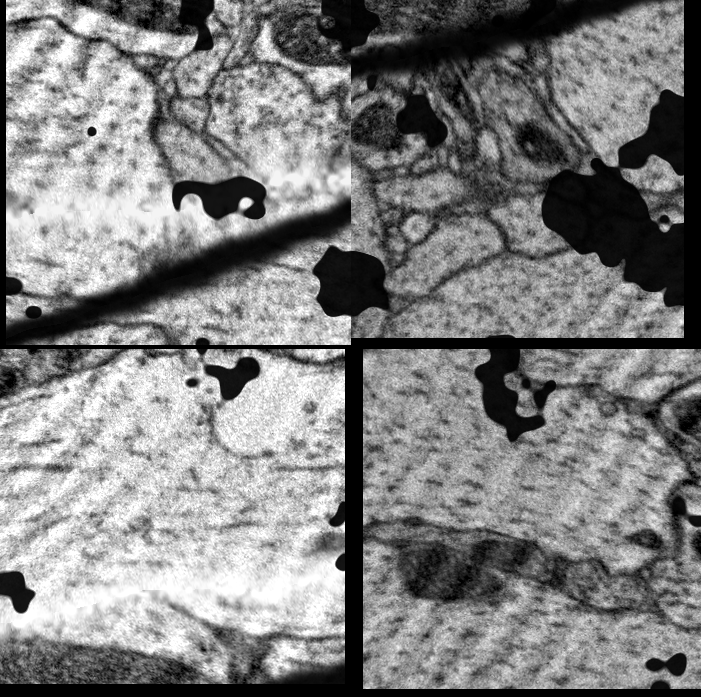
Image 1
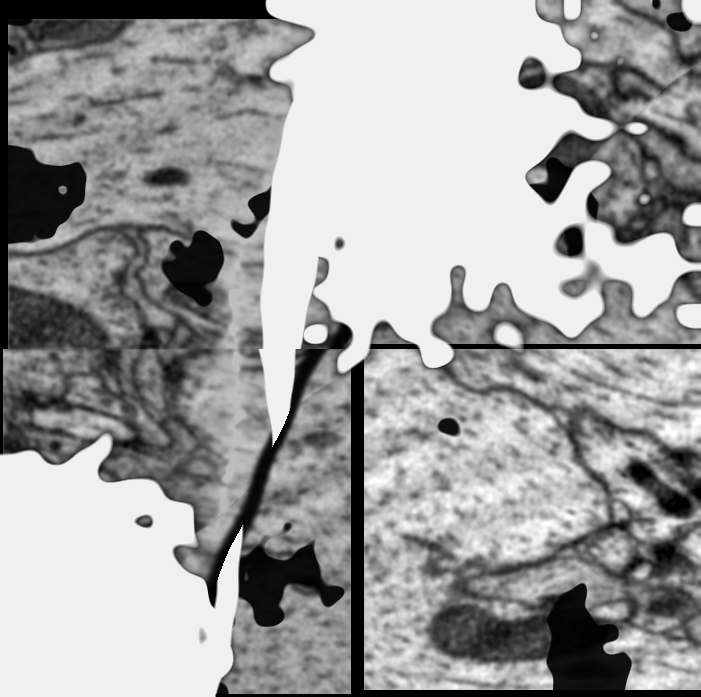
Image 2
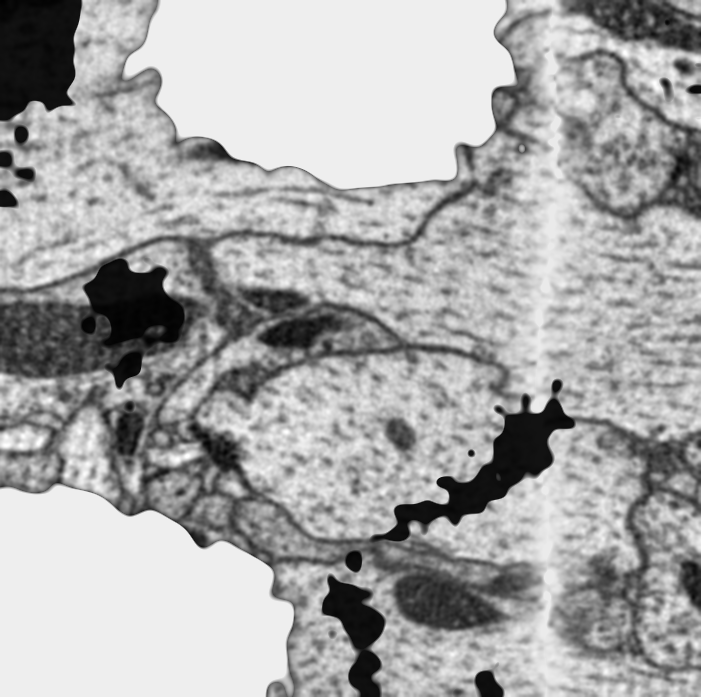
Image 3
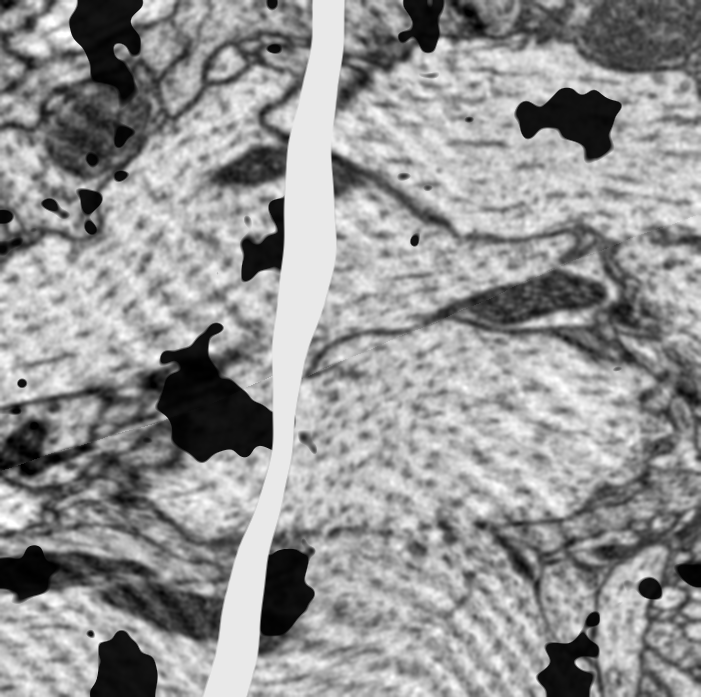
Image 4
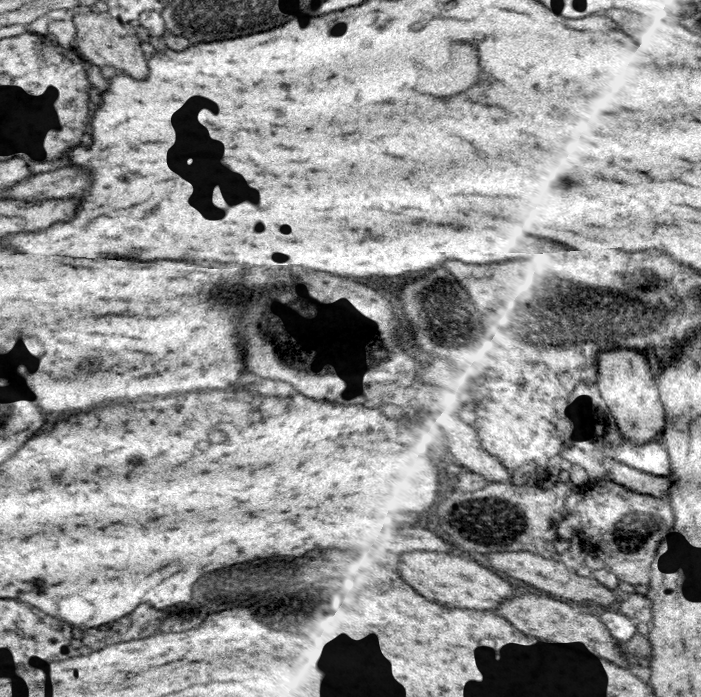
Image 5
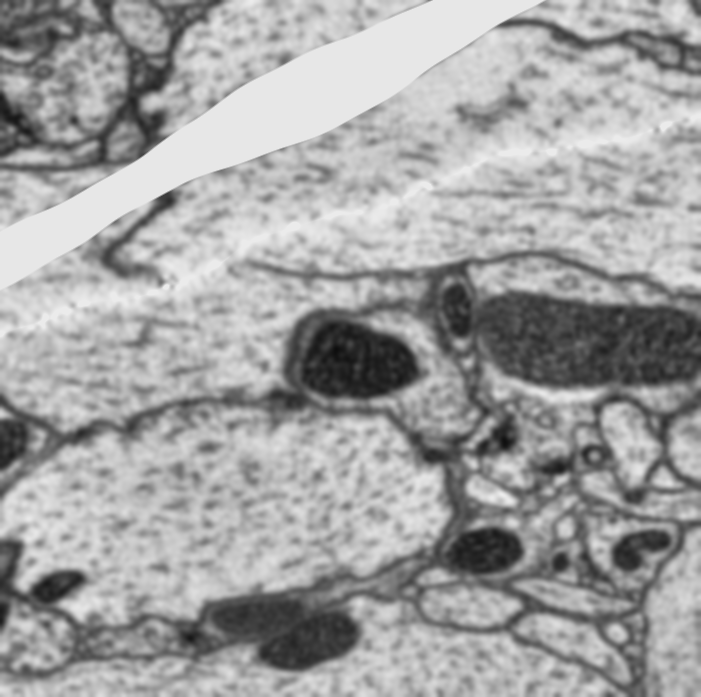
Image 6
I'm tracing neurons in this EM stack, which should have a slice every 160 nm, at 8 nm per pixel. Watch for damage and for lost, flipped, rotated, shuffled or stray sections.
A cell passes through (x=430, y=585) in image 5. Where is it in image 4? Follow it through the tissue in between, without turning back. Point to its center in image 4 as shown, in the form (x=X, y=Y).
(x=569, y=602)

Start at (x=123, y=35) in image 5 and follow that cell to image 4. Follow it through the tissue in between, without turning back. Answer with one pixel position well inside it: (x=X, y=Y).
(x=157, y=43)

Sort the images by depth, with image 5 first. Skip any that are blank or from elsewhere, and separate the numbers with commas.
5, 6, 1, 3, 2, 4

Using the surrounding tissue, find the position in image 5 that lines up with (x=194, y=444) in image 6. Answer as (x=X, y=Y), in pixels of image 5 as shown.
(x=171, y=429)

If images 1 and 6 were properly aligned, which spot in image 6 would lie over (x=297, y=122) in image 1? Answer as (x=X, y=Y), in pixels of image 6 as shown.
(x=60, y=105)

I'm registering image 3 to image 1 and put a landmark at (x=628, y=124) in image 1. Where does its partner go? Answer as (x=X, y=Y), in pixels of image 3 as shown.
(x=333, y=486)

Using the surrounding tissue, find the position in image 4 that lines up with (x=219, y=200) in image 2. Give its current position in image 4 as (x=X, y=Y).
(x=487, y=209)

